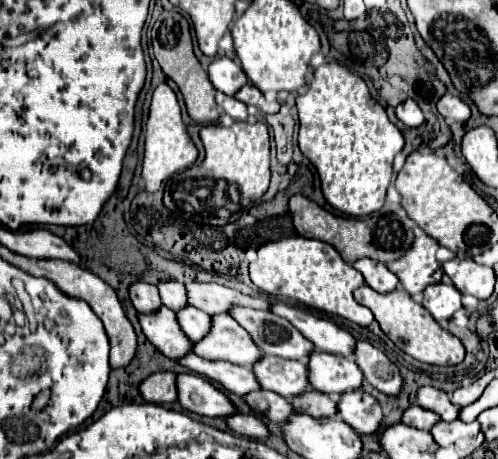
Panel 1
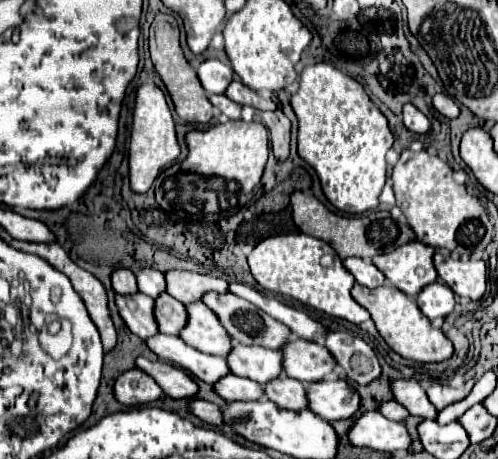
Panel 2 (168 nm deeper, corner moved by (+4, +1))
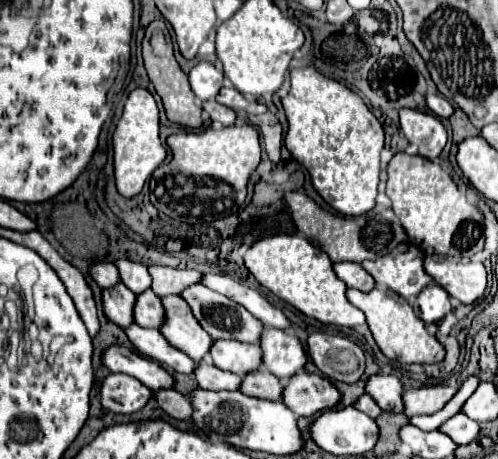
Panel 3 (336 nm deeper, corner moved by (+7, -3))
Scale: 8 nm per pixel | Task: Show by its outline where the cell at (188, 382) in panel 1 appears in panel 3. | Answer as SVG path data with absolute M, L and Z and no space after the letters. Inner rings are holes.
M107 346L101 354L101 362L105 368L109 368L109 372L125 372L151 390L159 390L161 386L173 388L171 374L167 374L157 362L137 354L127 346Z

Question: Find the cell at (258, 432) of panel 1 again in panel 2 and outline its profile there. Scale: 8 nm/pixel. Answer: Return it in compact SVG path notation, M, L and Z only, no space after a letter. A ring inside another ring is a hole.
M194 398L190 404L192 404L194 416L198 416L202 422L212 424L212 426L222 426L224 424L220 406L216 406L212 402L206 402L206 400L200 400L200 398Z

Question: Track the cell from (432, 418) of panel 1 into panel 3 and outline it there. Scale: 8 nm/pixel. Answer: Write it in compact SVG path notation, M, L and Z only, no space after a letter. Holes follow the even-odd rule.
M367 394L359 396L353 406L355 406L359 412L363 412L363 414L367 414L367 416L371 416L371 418L377 418L377 412L381 412L381 408L379 408Z

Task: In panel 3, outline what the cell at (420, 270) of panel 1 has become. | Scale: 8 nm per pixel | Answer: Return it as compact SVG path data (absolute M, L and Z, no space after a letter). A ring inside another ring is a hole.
M401 244L379 260L365 260L361 264L377 282L379 288L389 288L403 298L417 296L429 282L423 268L423 254L413 244Z

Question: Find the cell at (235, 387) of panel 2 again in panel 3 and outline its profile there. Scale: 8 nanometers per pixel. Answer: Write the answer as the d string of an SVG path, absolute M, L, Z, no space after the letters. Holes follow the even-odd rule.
M205 360L197 362L193 376L199 388L205 388L205 390L239 390L239 384L241 384L241 378L237 374L219 370L217 366L207 364Z

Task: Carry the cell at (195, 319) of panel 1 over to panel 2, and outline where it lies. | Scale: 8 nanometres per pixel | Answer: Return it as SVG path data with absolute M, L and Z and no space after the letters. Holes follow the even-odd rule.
M160 294L160 298L156 298L156 320L162 334L178 336L182 328L188 324L186 306L170 294Z

